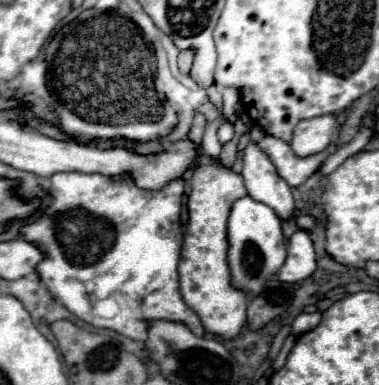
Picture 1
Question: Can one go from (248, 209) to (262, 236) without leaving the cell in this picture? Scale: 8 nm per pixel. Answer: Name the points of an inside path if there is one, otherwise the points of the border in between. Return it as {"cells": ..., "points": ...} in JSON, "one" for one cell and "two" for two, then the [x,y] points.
{"cells":"one","points":[[251,225]]}

